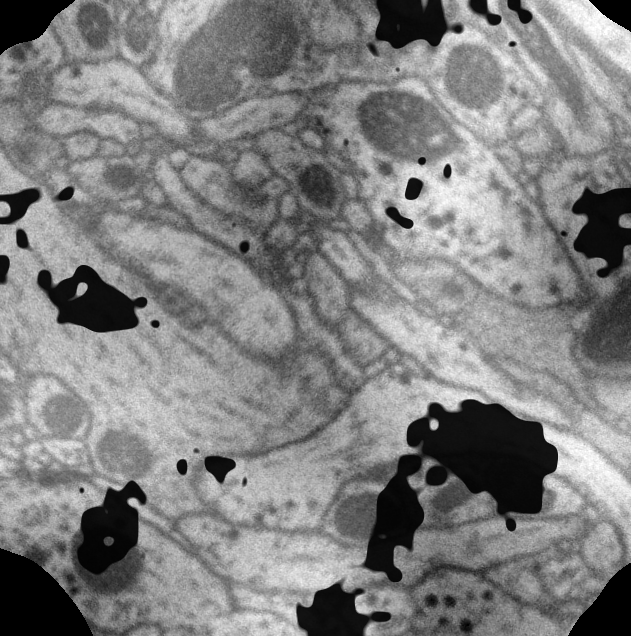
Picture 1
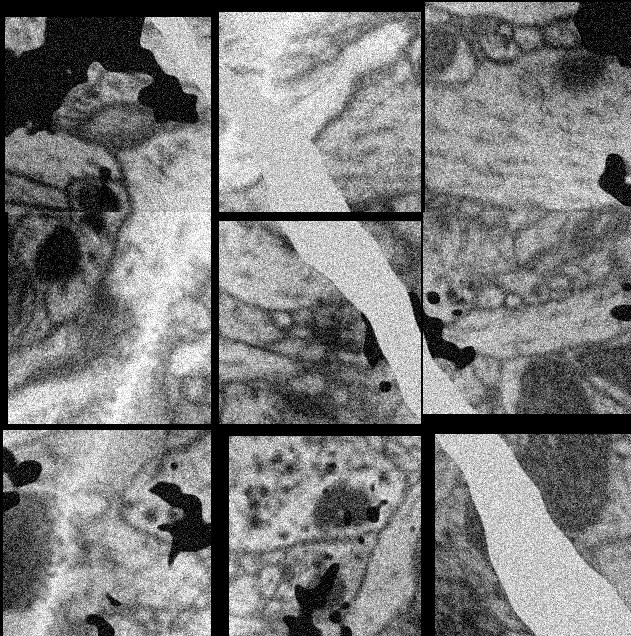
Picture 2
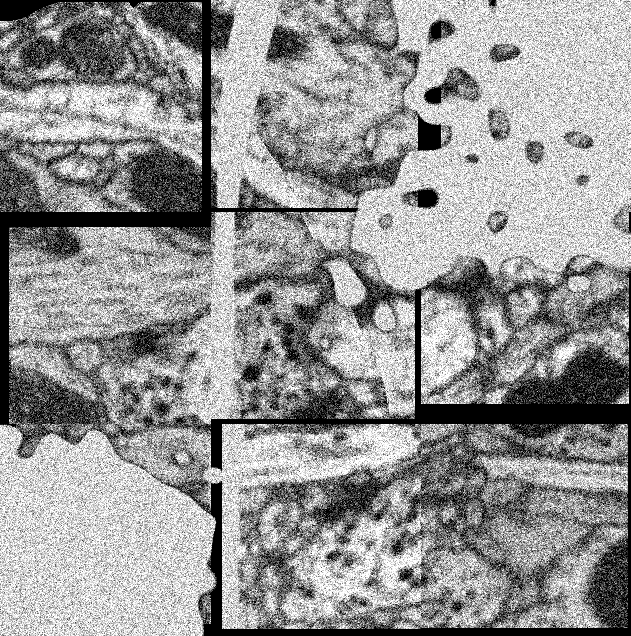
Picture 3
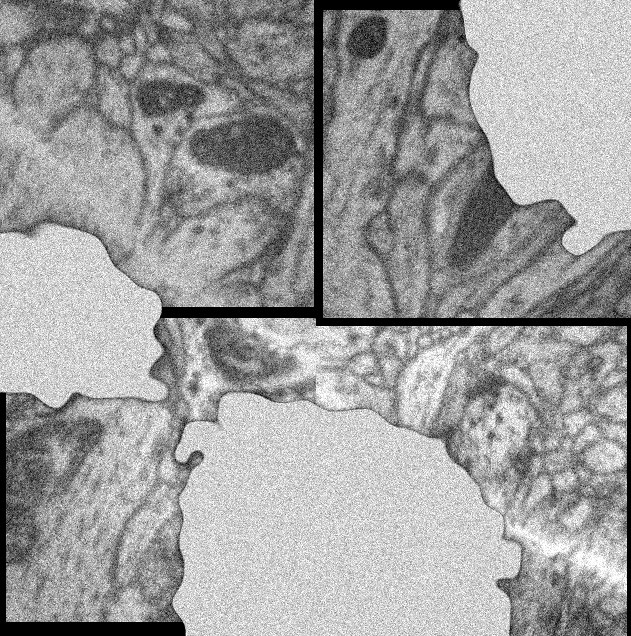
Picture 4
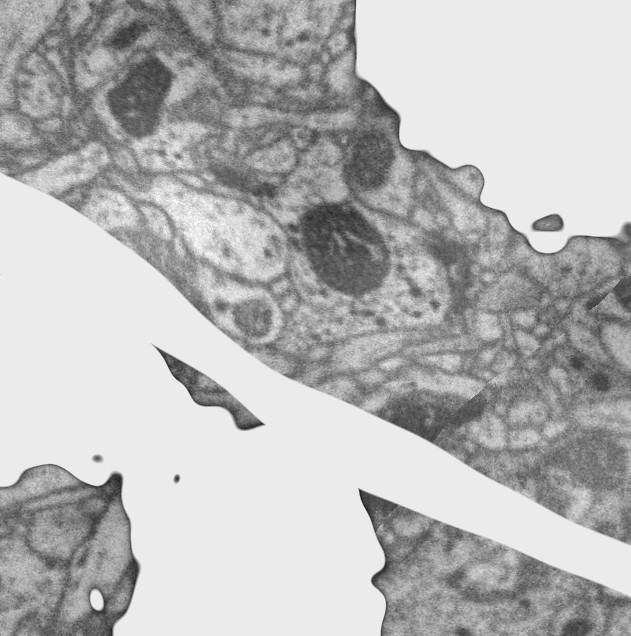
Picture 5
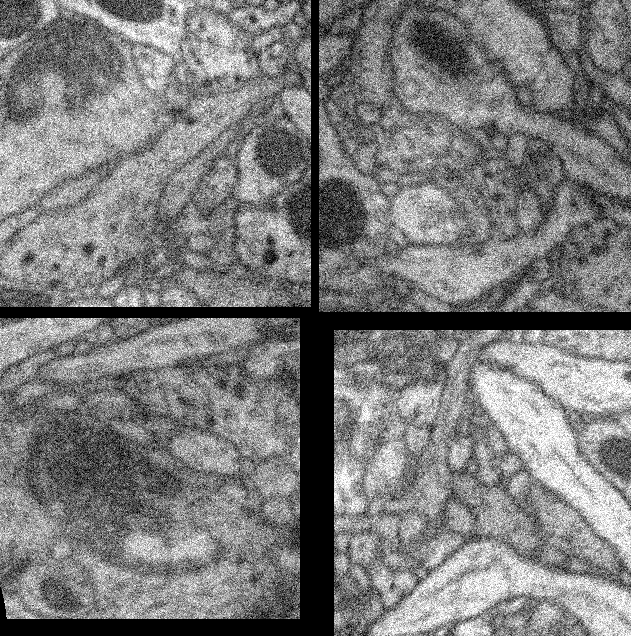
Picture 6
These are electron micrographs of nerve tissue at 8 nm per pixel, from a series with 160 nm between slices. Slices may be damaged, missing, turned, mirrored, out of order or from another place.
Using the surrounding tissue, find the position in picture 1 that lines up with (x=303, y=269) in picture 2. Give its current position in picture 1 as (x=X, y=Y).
(x=245, y=336)

